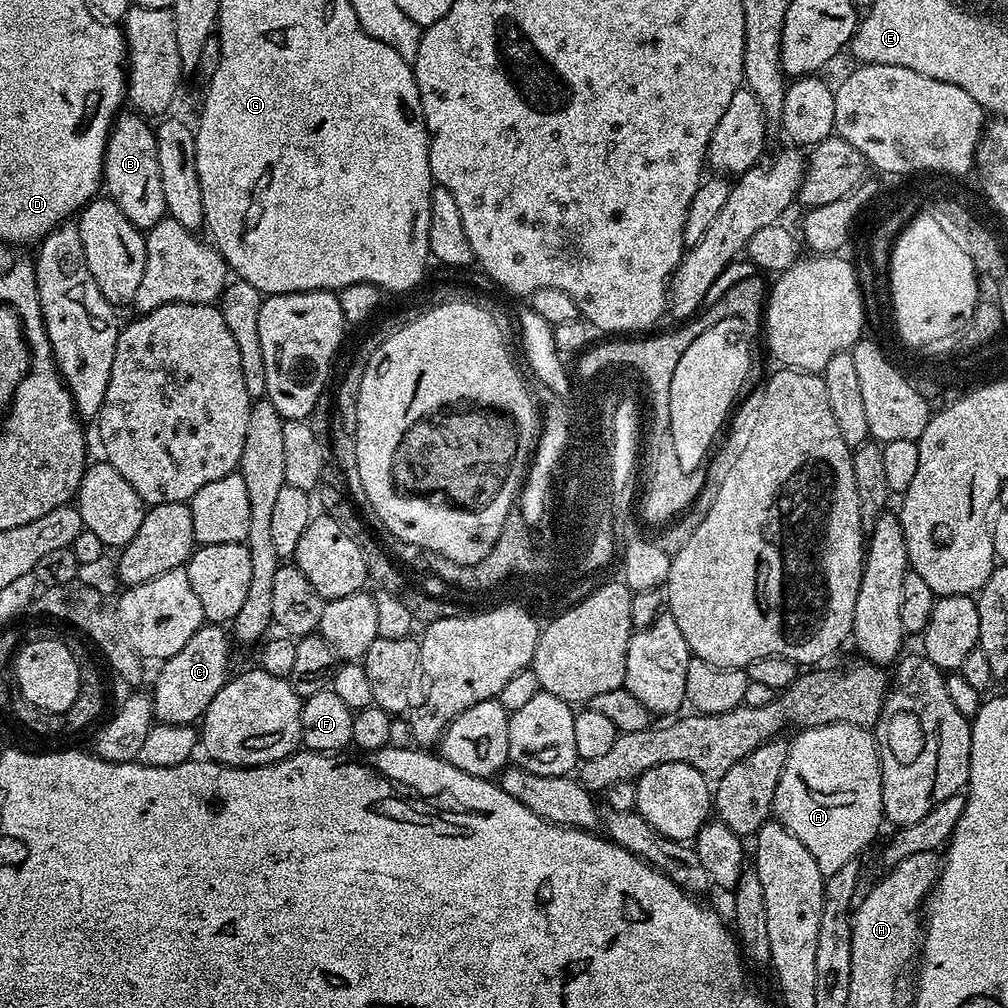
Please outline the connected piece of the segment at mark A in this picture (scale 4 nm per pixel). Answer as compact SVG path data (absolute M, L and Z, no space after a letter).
M827 724L795 733L788 745L786 766L778 778L772 811L775 819L814 854L827 878L857 859L885 823L882 806L880 753L875 735L853 724Z

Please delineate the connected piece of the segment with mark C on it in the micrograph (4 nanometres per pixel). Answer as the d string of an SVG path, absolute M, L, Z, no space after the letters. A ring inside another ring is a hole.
M205 623L204 627L197 630L194 638L190 638L190 642L186 642L178 654L159 665L156 685L150 688L153 717L162 724L195 725L210 702L214 702L214 694L218 694L218 690L222 690L230 678L228 659L232 656L231 647L229 633L223 627Z

